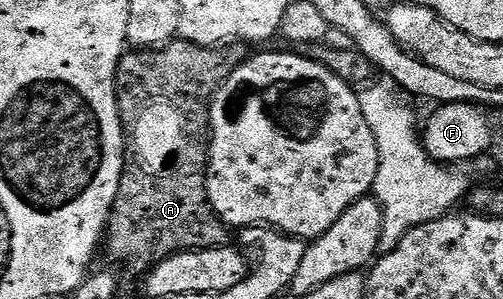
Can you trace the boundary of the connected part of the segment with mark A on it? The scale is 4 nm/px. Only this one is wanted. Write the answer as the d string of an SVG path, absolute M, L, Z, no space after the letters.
M175 40L167 42L161 48L151 48L148 50L131 49L122 55L118 62L118 80L116 89L118 92L118 115L122 118L122 129L126 135L128 147L128 157L122 169L122 179L118 195L114 201L114 207L110 210L110 219L106 222L104 231L104 250L110 253L110 258L114 262L123 262L130 270L135 270L139 276L145 275L154 267L157 262L162 262L174 254L180 254L183 250L208 250L211 246L227 245L228 227L225 222L221 222L218 213L212 208L208 200L206 191L206 168L208 165L208 139L210 136L210 104L214 93L222 87L222 81L232 73L237 66L244 61L243 47L238 44L229 48L211 48L209 46L198 46L195 42L184 42Z

